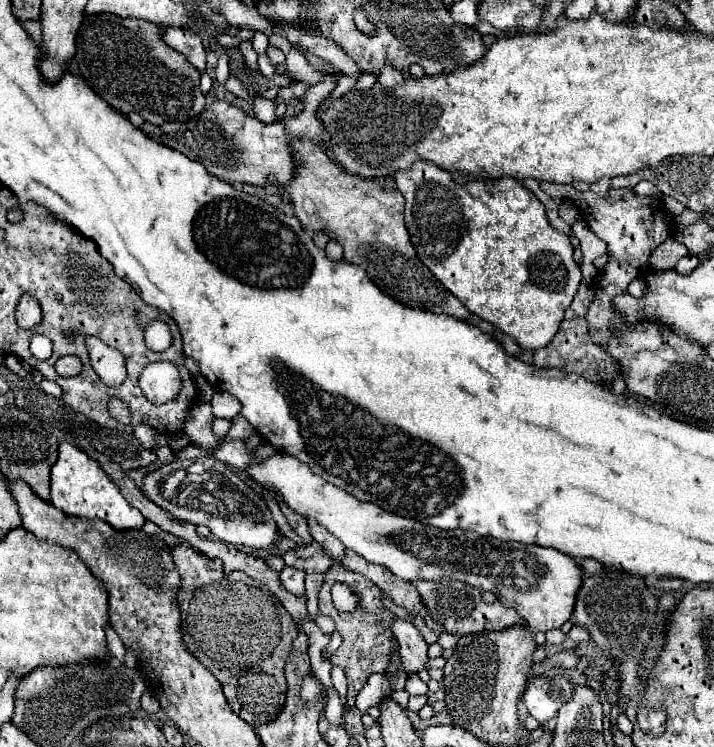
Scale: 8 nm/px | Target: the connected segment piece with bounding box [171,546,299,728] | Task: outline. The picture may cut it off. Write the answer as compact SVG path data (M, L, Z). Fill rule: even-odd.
M191 546L171 550L181 574L183 640L193 656L221 682L229 708L251 726L275 720L285 704L285 660L299 634L295 620L263 582L243 572L223 572L221 560L207 558Z

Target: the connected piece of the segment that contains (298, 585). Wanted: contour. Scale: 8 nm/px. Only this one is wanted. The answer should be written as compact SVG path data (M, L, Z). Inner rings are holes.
M285 566L281 570L281 576L279 578L281 578L281 584L285 586L287 592L291 592L291 594L295 594L299 598L305 598L305 584L303 584L305 572L303 570L295 570L295 568Z

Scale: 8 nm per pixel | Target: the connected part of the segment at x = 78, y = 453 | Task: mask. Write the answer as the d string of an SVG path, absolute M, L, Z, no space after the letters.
M69 442L59 444L59 458L51 468L51 504L69 516L99 518L117 530L141 528L145 524L141 512L123 498L119 488L109 480L101 466L91 460L81 448Z

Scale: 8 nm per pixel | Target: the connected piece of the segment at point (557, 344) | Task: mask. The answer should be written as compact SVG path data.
M585 318L563 320L555 338L545 348L539 348L535 352L533 364L537 368L559 368L563 372L575 372L575 374L579 374L595 384L601 384L605 388L611 388L611 382L621 374L621 366L601 346L593 344Z

